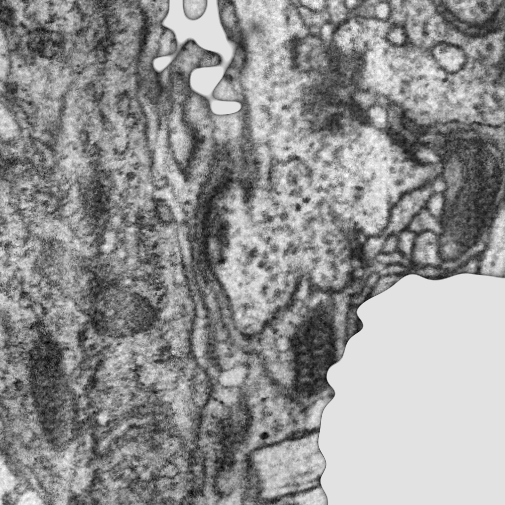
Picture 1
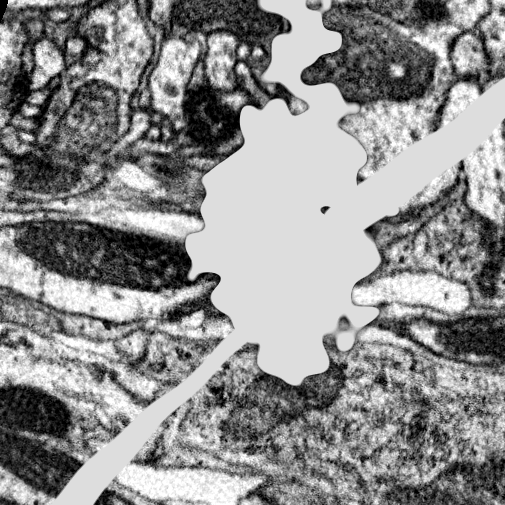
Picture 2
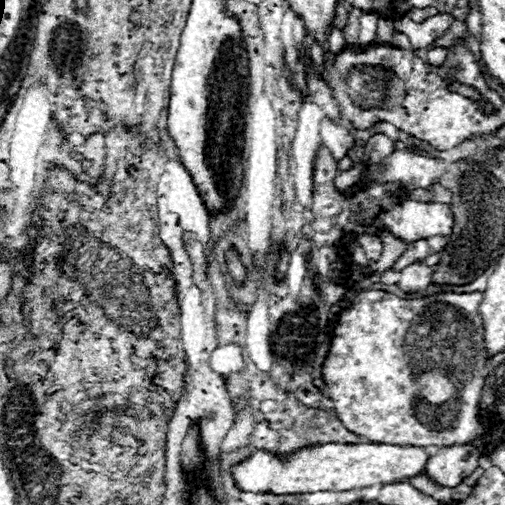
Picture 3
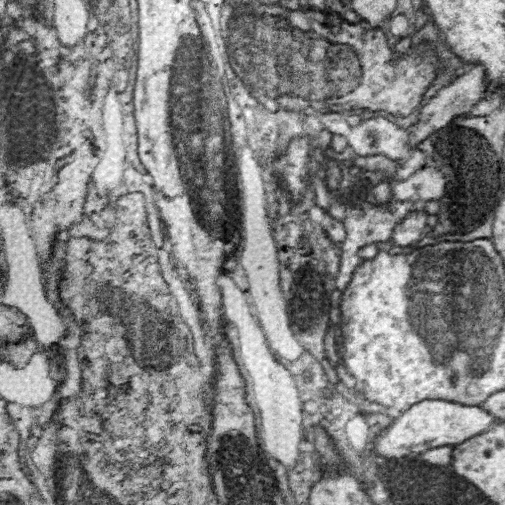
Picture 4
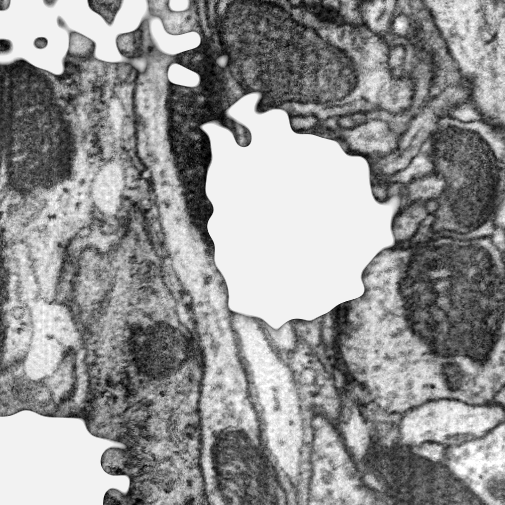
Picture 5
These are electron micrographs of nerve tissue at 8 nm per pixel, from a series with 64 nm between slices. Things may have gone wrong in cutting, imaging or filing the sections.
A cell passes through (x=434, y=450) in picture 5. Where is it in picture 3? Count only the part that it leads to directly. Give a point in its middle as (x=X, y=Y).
(x=403, y=495)

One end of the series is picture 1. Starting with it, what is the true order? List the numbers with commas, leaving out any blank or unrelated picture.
1, 3, 2, 4, 5

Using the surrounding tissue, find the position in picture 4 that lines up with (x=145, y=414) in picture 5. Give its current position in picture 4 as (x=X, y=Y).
(x=145, y=414)

